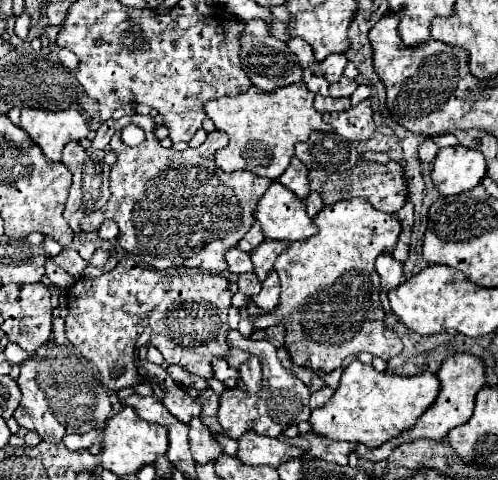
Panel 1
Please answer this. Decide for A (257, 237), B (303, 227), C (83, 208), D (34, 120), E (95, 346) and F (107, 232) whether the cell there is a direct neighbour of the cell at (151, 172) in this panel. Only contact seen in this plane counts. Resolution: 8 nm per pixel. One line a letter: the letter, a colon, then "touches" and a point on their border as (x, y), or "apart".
A: touches (245, 233)
B: touches (259, 201)
C: touches (103, 205)
D: apart
E: touches (204, 271)
F: touches (115, 224)

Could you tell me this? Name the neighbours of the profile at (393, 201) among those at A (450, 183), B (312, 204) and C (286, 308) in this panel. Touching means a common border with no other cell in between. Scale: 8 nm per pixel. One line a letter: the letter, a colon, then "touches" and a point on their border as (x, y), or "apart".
A: apart
B: touches (320, 195)
C: touches (364, 199)

